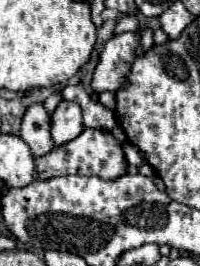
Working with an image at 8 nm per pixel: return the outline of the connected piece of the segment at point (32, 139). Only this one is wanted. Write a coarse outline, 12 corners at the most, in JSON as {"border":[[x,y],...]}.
{"border":[[32,103],[22,117],[20,137],[34,157],[56,147],[52,115]]}

